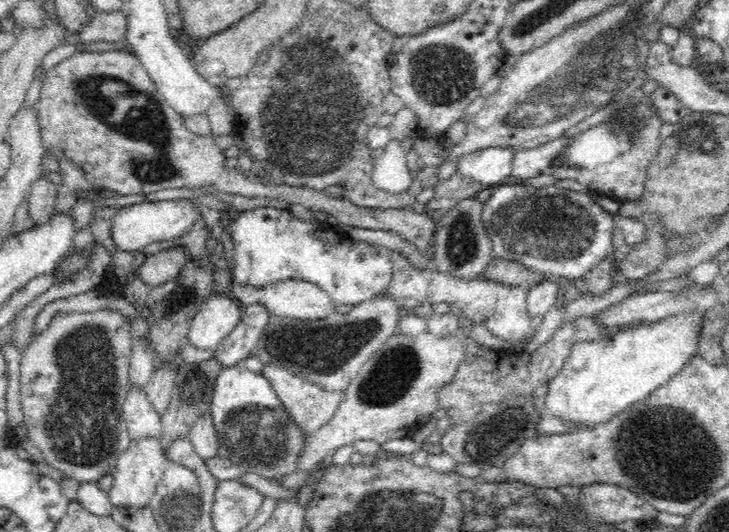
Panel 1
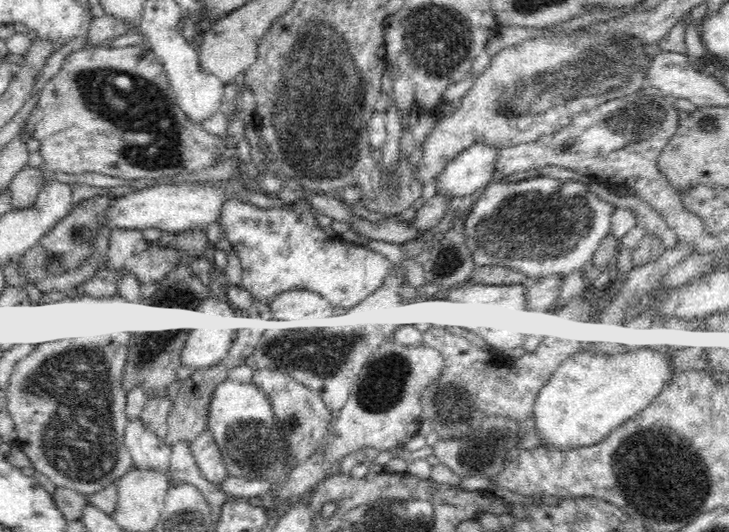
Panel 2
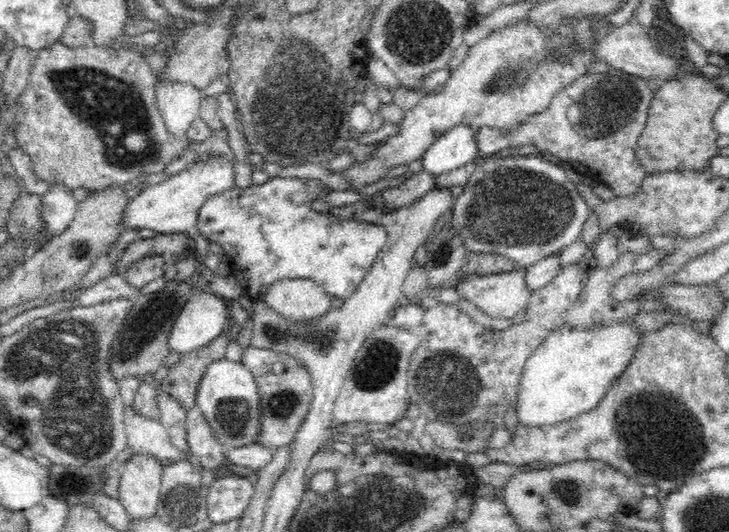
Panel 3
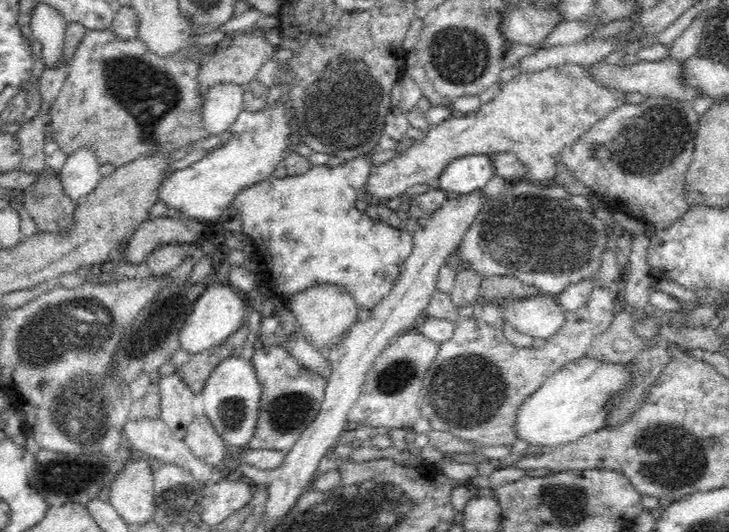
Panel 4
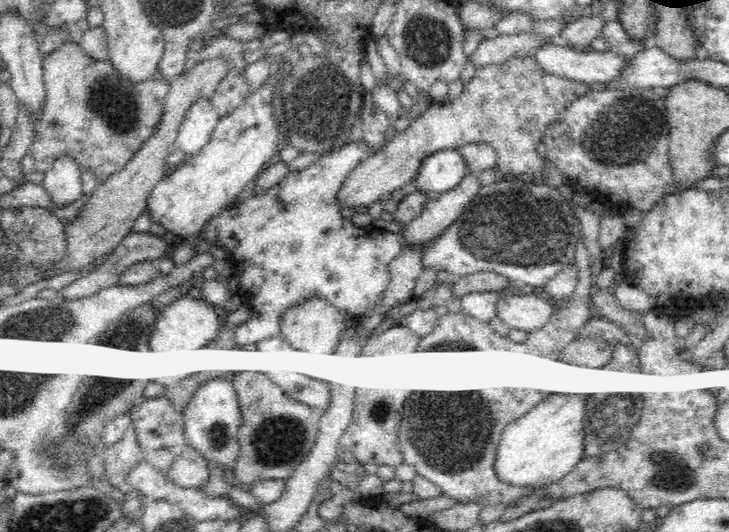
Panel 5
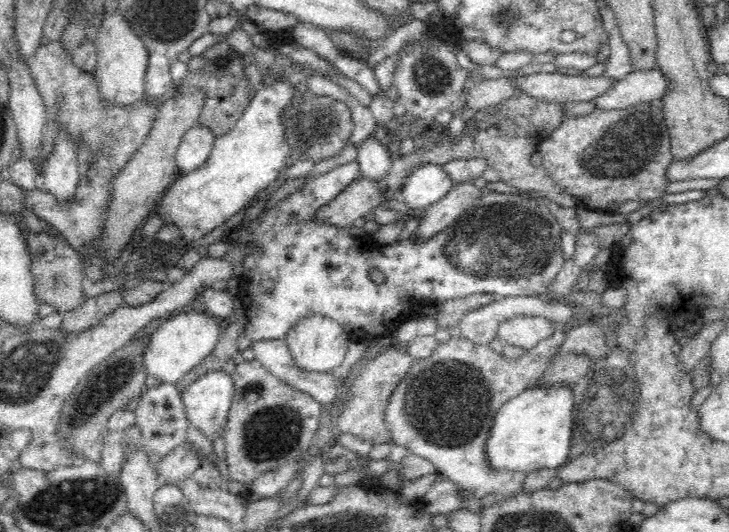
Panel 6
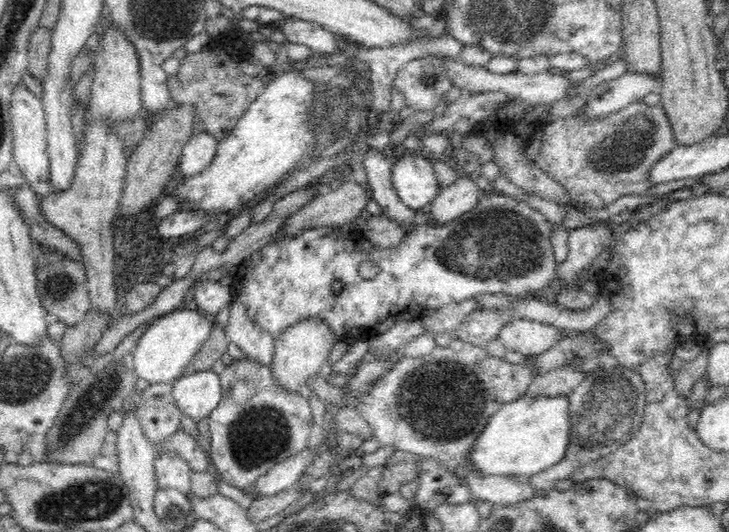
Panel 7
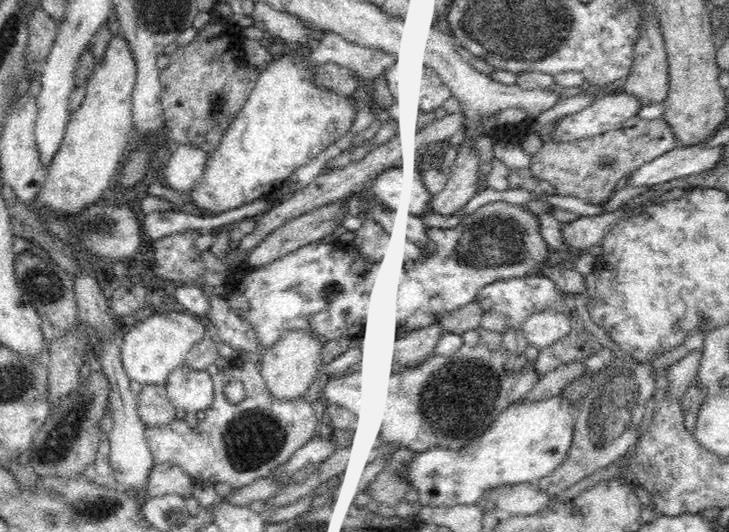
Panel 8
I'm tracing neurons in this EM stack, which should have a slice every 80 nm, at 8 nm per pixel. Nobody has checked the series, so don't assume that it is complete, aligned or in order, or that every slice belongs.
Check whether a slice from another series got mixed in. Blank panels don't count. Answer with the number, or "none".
none

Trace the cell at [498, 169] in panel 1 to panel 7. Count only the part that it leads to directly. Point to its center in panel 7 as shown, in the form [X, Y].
[412, 178]

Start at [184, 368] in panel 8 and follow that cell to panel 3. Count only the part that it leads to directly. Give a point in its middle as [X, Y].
[228, 397]

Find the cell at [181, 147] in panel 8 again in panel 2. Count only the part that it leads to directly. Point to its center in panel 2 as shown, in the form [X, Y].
[198, 95]

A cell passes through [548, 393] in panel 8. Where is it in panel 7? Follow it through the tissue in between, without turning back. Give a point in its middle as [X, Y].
[559, 383]

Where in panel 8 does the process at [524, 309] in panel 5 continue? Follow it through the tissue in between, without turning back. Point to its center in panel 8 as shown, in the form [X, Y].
[542, 330]

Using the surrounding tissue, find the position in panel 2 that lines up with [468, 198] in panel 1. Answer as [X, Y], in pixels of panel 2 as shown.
[461, 204]

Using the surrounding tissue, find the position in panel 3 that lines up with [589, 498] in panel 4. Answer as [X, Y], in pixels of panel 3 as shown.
[586, 491]

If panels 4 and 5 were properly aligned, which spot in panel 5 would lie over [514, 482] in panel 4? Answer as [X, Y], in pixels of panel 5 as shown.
[509, 522]

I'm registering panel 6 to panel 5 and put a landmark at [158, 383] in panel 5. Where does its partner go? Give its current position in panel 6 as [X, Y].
[165, 373]

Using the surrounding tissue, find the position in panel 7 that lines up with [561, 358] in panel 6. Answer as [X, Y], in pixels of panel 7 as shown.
[564, 361]

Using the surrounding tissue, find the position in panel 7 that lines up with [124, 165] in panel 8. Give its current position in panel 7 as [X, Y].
[139, 166]

